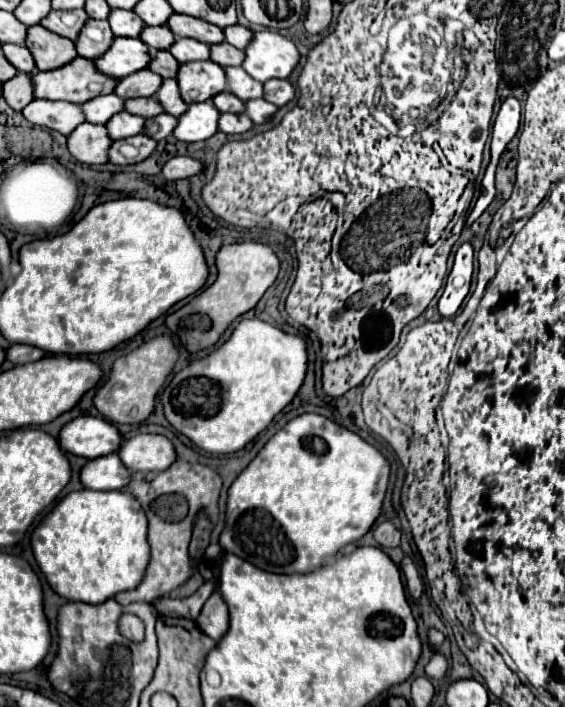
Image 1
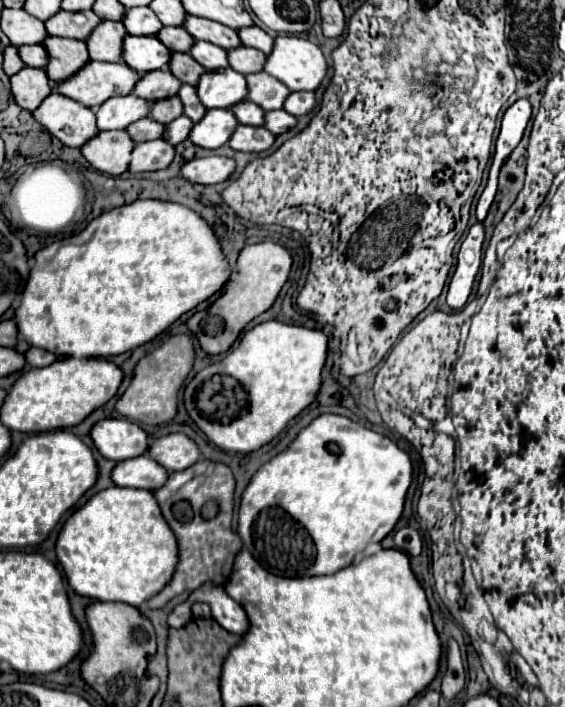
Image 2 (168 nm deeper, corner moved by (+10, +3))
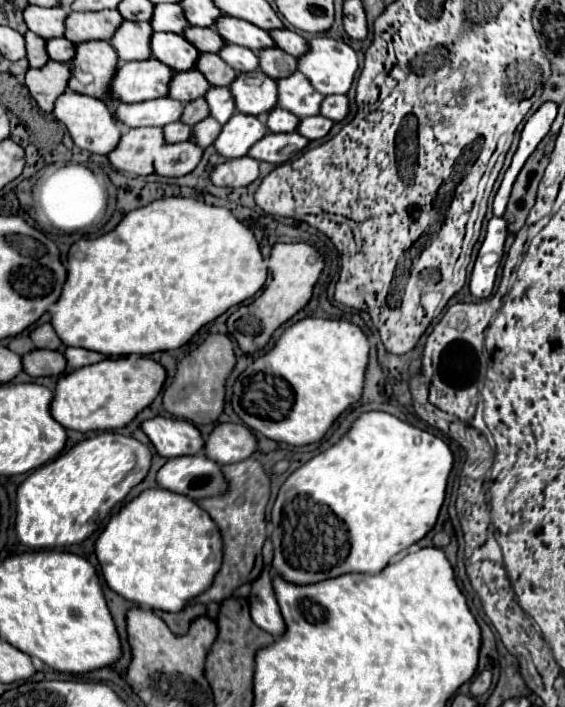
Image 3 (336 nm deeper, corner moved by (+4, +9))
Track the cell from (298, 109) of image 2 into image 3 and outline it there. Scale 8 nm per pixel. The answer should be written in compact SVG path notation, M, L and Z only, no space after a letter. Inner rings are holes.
M326 96L322 102L322 114L326 118L332 118L334 122L342 122L348 116L350 102L348 96Z

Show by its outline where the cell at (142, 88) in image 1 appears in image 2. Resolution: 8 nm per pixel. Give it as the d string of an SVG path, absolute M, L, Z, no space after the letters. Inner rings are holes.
M162 68L162 70L152 70L144 76L140 76L140 80L136 82L132 94L152 102L152 100L174 96L178 92L178 88L180 88L180 80L176 80L172 76L172 72Z

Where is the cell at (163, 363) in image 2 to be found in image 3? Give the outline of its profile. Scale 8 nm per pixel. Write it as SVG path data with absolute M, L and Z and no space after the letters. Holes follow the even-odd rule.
M210 334L178 362L178 374L168 380L162 400L166 412L194 424L214 424L226 406L226 380L236 366L236 342L226 334Z

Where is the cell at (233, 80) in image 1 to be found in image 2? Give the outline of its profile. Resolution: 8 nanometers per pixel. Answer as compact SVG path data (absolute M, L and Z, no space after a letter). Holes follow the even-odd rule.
M256 72L244 76L248 84L248 100L258 104L260 108L282 108L284 98L288 96L288 88L280 84L276 78L268 76L266 72Z

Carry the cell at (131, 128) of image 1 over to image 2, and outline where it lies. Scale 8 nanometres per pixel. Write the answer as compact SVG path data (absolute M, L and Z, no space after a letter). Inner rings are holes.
M142 118L142 120L136 120L132 122L130 126L124 128L130 138L138 144L138 142L146 142L146 140L156 140L156 138L162 138L162 132L164 132L164 126L152 118Z

